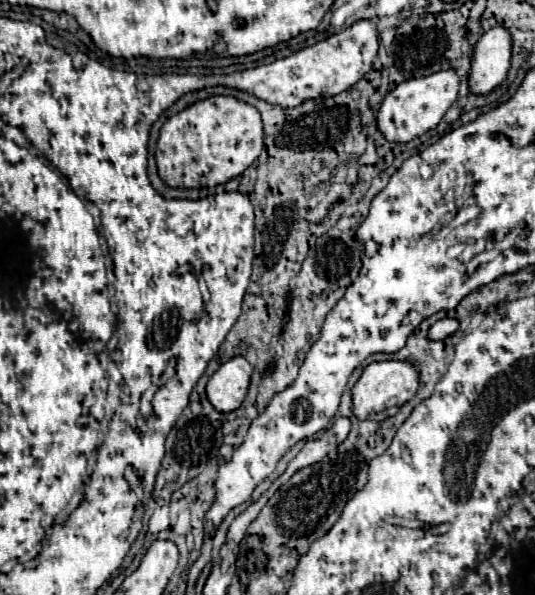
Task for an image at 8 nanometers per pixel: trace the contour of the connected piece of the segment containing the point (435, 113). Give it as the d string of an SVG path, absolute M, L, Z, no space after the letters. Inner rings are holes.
M452 69L438 71L428 77L420 77L418 81L412 79L412 81L400 83L392 93L384 97L380 105L378 129L388 141L396 141L396 143L408 143L424 135L426 131L434 129L442 121L446 111L452 107L452 103L458 97L458 85L460 85L458 75Z

